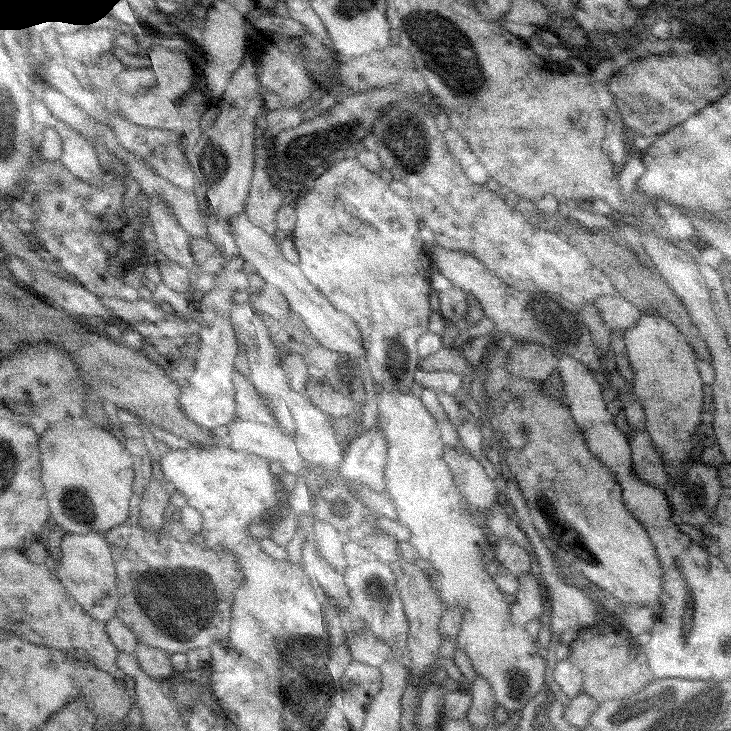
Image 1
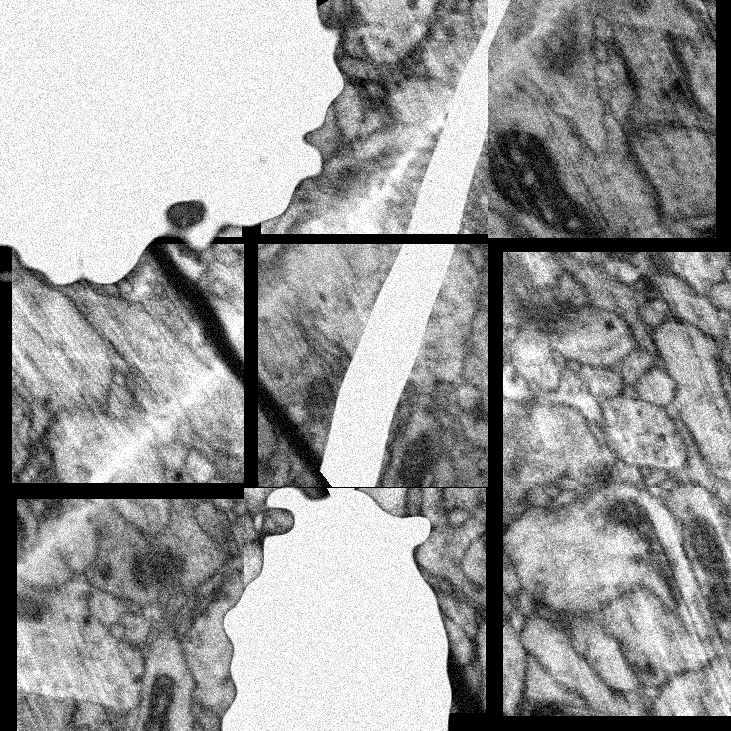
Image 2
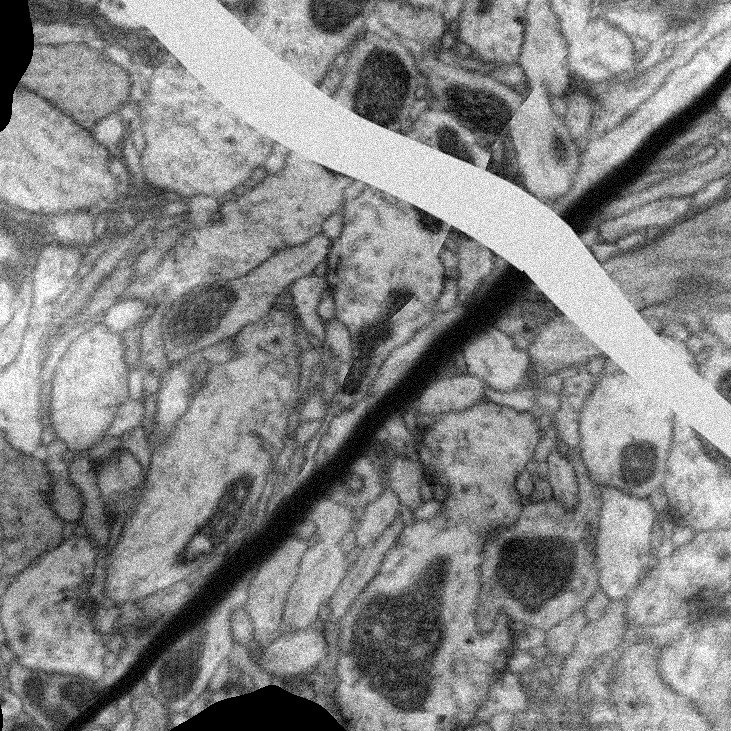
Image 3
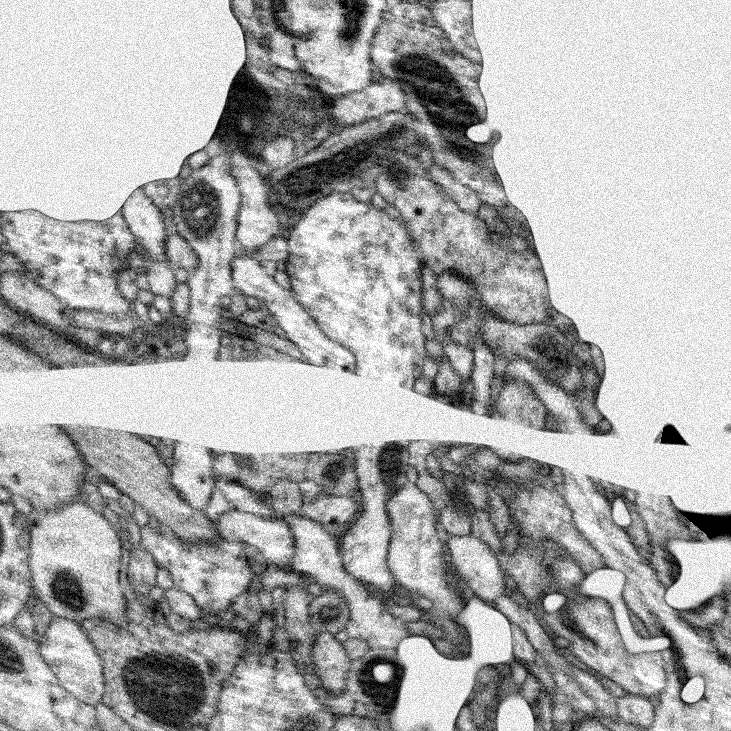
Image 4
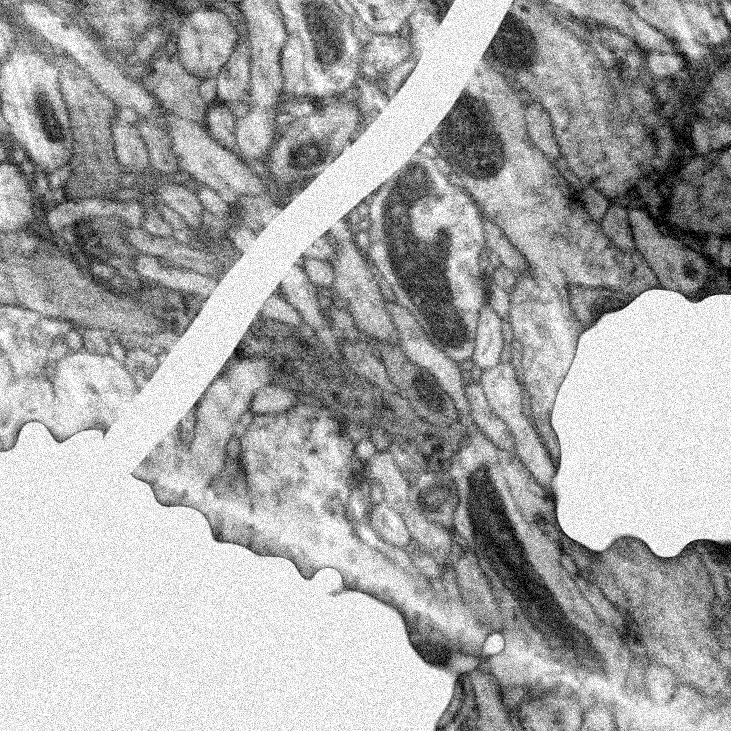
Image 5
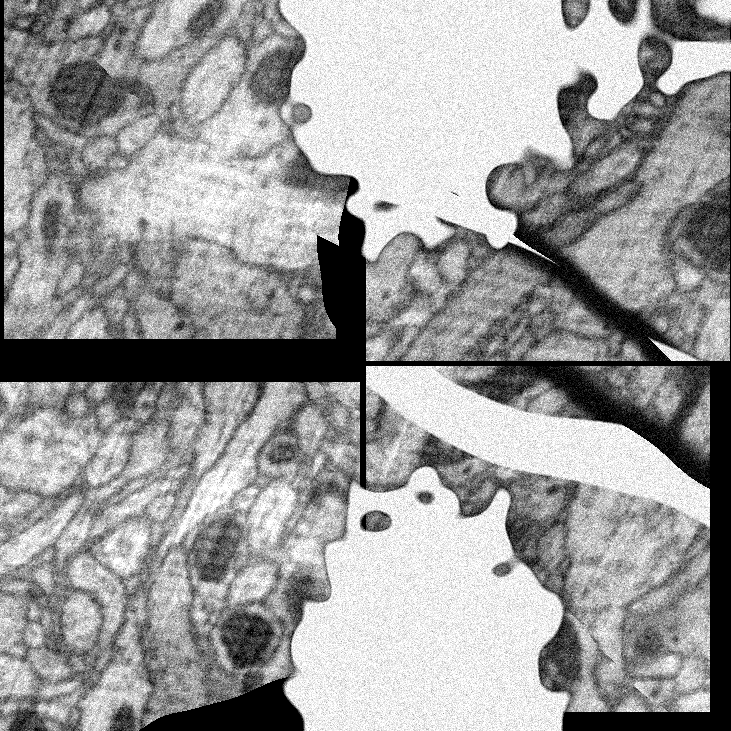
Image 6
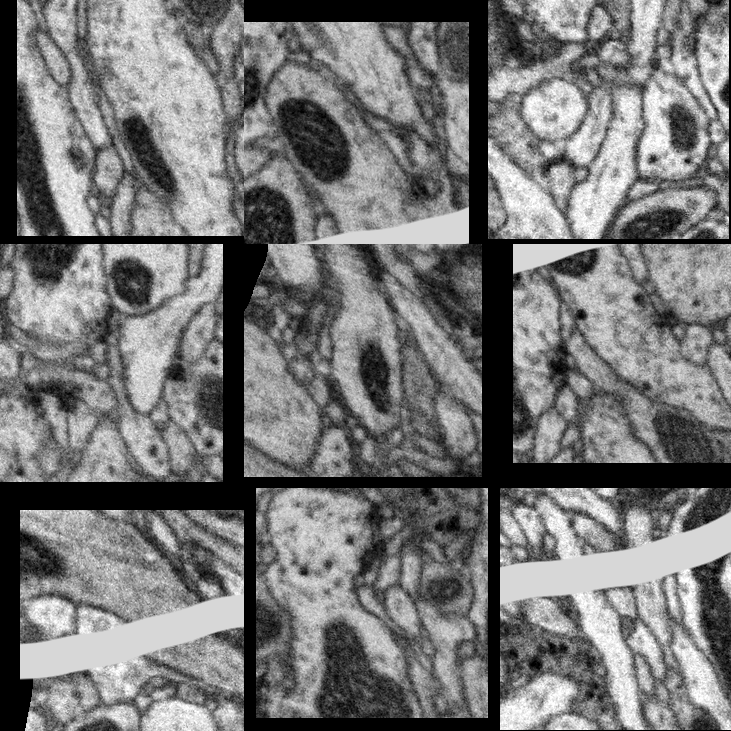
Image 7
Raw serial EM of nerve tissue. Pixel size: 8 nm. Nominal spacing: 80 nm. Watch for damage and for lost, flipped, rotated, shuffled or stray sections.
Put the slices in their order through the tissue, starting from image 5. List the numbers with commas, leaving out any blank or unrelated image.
5, 7, 3, 1, 4, 6, 2

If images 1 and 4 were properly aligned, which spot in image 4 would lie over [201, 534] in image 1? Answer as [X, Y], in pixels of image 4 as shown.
[188, 620]

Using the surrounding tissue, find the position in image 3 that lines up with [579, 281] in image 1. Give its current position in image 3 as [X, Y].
[171, 275]

